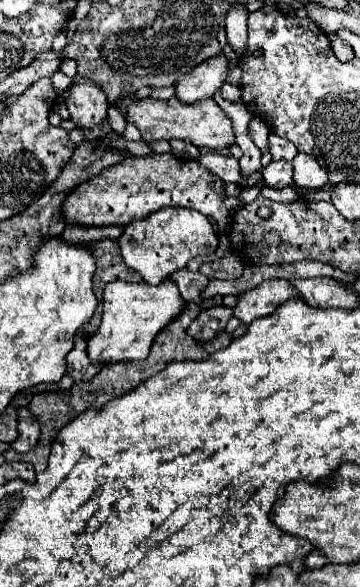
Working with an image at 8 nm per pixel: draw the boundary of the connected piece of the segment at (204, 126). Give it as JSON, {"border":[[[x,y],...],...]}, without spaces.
{"border":[[[126,97],[116,105],[122,113],[126,113],[126,119],[130,123],[136,123],[138,129],[144,135],[144,141],[156,141],[156,139],[180,139],[186,143],[192,143],[196,147],[206,149],[228,149],[236,143],[232,123],[228,115],[218,107],[214,99],[200,99],[200,103],[182,103],[178,99],[168,101],[156,101],[156,99],[142,99],[132,101]]]}

